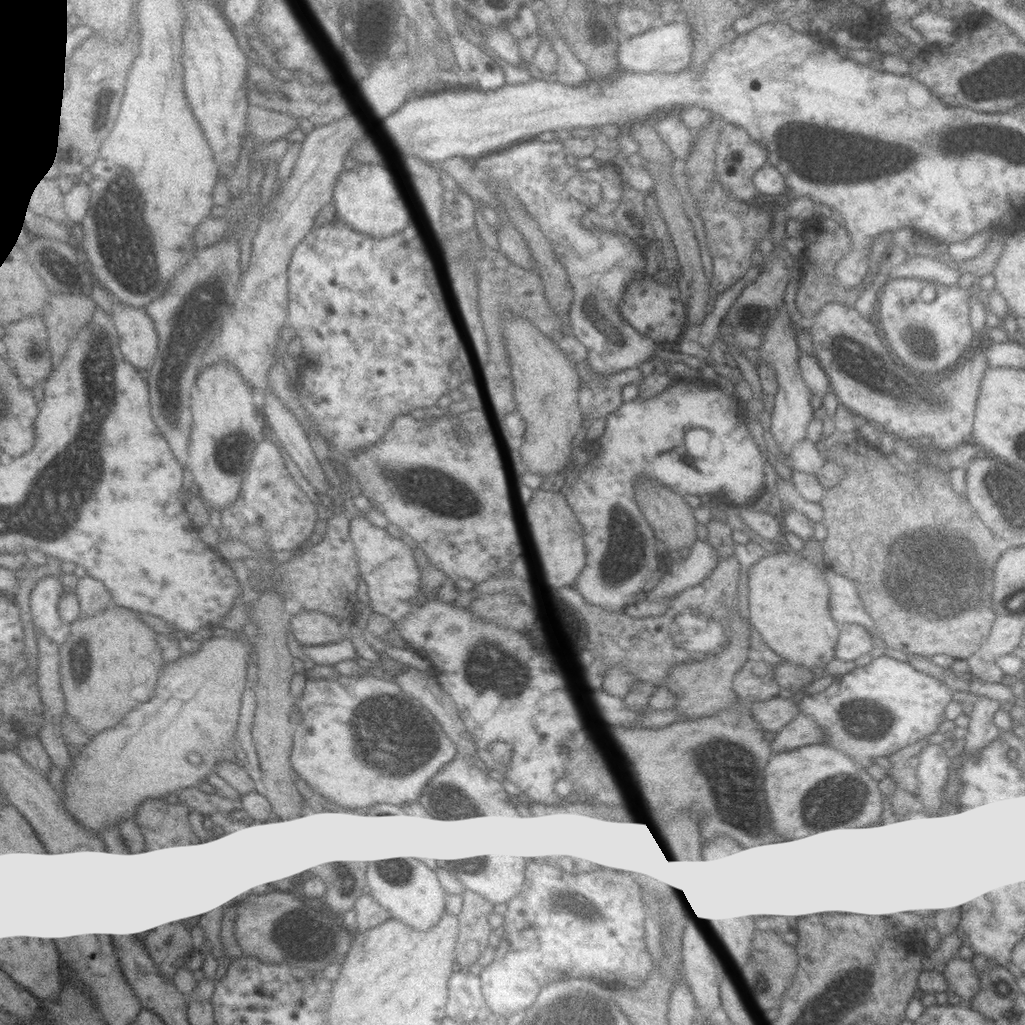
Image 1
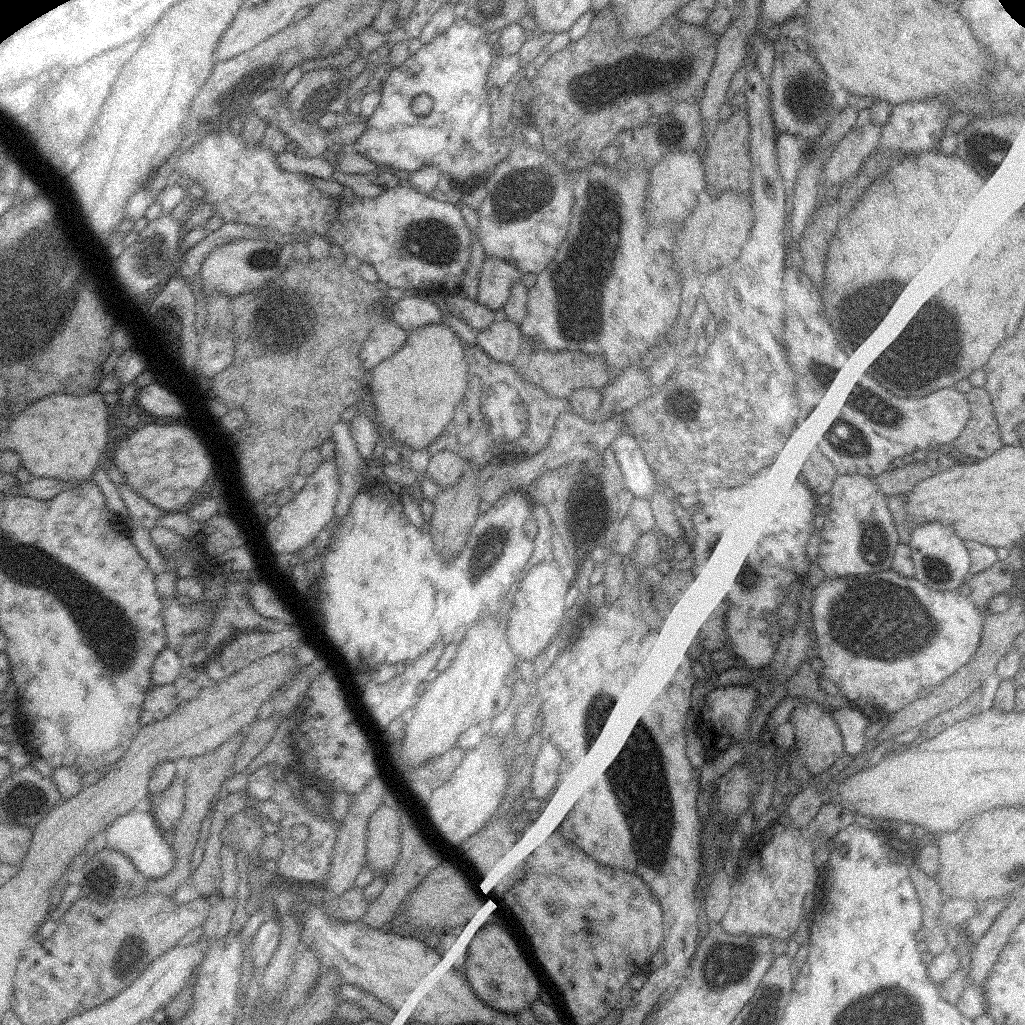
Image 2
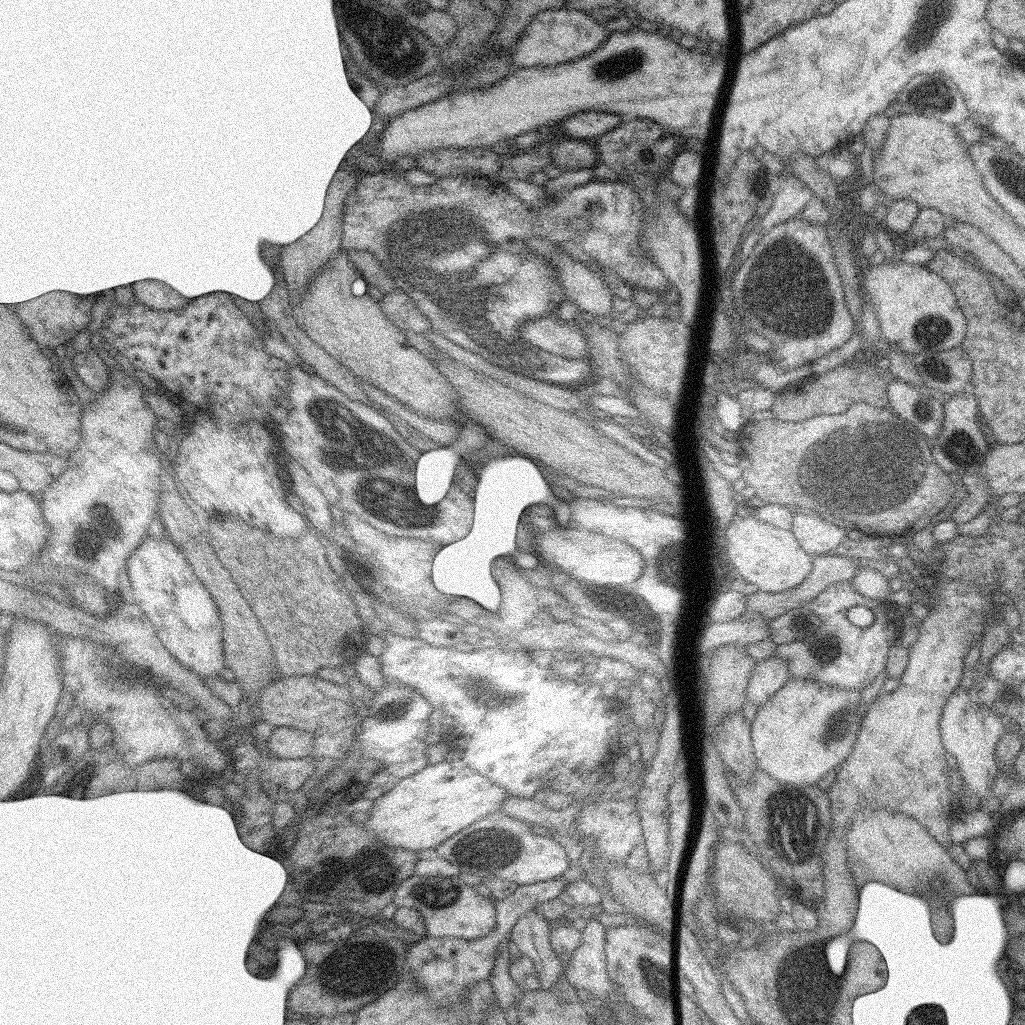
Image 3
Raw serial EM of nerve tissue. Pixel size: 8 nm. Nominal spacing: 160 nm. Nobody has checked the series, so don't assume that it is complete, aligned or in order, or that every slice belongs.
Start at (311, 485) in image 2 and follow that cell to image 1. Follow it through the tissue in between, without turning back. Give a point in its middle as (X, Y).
(791, 412)

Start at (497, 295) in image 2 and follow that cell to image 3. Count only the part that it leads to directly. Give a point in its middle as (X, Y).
(767, 677)

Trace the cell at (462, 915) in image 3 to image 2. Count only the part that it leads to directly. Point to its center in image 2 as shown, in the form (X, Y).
(941, 561)

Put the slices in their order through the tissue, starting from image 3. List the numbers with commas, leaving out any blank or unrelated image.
3, 1, 2

